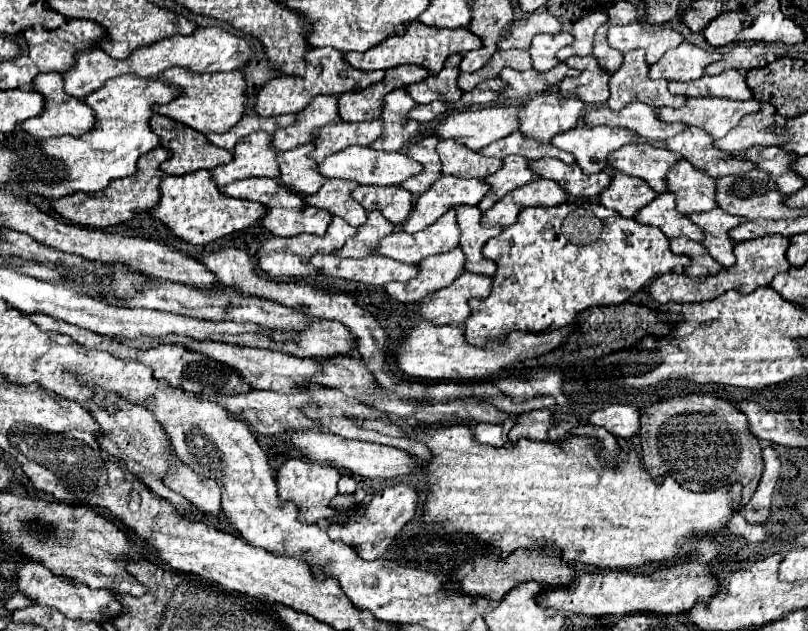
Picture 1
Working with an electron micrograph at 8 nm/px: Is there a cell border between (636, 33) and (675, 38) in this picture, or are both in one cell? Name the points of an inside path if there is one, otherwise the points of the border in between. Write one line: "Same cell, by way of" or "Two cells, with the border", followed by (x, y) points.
Same cell, by way of (656, 38)

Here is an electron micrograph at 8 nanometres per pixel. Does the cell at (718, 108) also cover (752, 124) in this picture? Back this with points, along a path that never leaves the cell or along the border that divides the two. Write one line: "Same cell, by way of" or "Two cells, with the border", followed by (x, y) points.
Two cells, with the border (714, 140), (725, 137), (729, 131), (732, 131), (741, 122), (741, 119), (745, 118), (745, 115), (755, 114), (760, 110), (760, 102)

